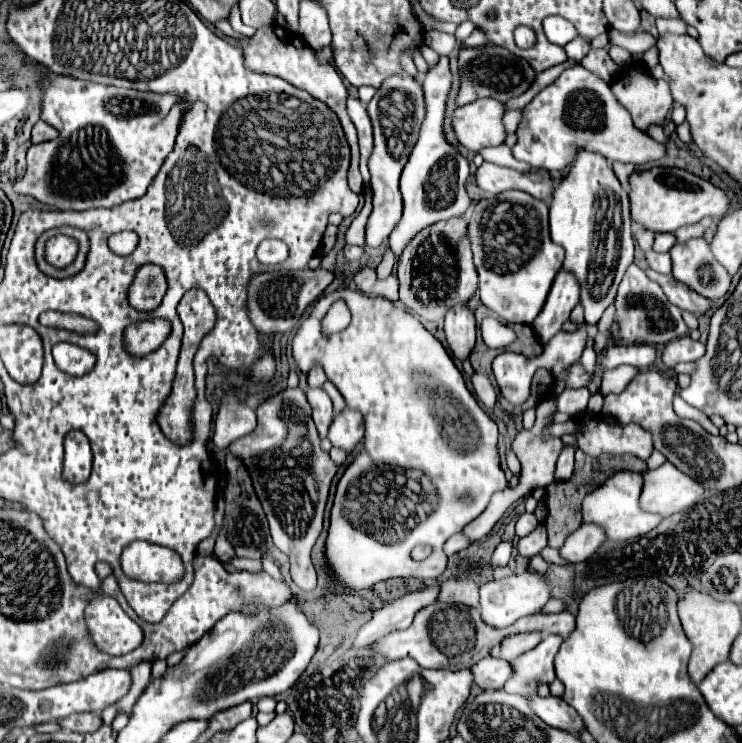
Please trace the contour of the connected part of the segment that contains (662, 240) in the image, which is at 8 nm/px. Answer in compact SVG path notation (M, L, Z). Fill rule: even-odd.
M655 234L653 250L657 252L669 252L677 244L677 238L673 234Z

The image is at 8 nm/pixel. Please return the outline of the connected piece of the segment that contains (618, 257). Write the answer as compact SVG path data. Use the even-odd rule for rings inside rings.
M579 152L567 178L553 194L549 204L549 224L551 240L565 248L563 270L571 272L581 286L579 302L585 310L585 322L597 324L601 314L615 302L617 286L633 262L629 196L621 188L607 160L589 152Z

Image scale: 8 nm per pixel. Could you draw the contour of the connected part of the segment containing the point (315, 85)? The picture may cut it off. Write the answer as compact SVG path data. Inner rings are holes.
M267 26L267 28L259 28L255 32L255 36L249 42L239 42L243 52L245 52L245 64L247 68L255 70L255 72L265 72L265 74L275 74L283 80L287 80L289 84L295 84L297 88L307 90L313 98L323 100L341 120L345 136L349 140L351 161L349 167L349 188L356 194L361 194L364 190L363 178L359 172L359 142L357 142L357 130L347 114L345 108L345 100L347 100L347 88L337 72L337 68L329 62L319 62L315 52L311 50L311 46L303 44L303 40L299 40L297 34L289 32L289 30L281 30L279 28L279 36L277 36L277 28L275 26Z

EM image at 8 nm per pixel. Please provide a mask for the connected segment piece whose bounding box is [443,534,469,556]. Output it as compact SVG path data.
M457 534L457 536L453 536L453 538L449 538L447 540L447 544L445 544L445 554L447 556L451 556L451 554L455 554L455 552L459 552L459 550L463 550L465 546L469 546L467 544L467 538L463 536L463 534Z

